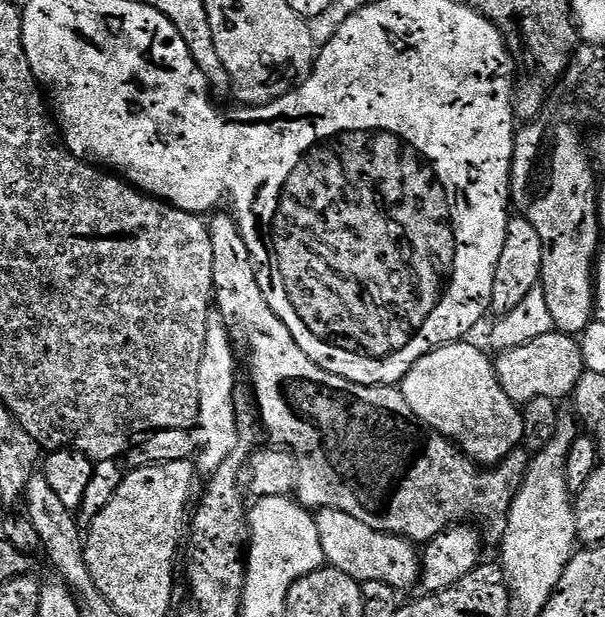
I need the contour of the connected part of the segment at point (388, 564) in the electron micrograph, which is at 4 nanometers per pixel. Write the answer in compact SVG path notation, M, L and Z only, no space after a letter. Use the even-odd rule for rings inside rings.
M334 509L317 510L314 522L320 531L320 547L324 547L327 562L333 568L344 571L344 575L359 583L388 583L388 587L399 591L405 591L409 585L417 586L420 576L420 553L415 542L409 541L407 537L373 530L367 523L362 523L344 511Z

